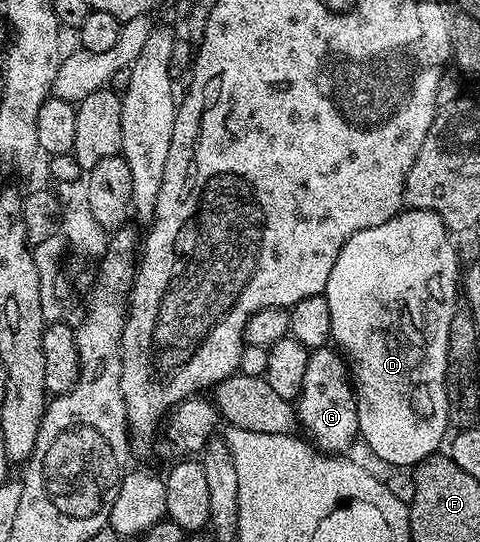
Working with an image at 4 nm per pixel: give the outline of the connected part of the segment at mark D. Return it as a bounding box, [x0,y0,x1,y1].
[324,209,460,469]

